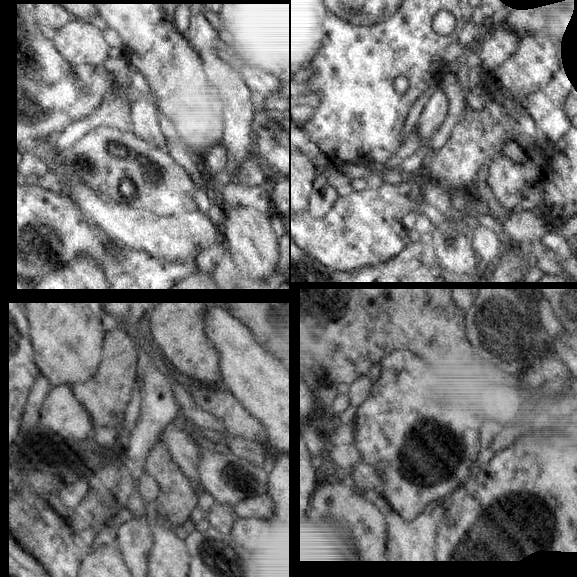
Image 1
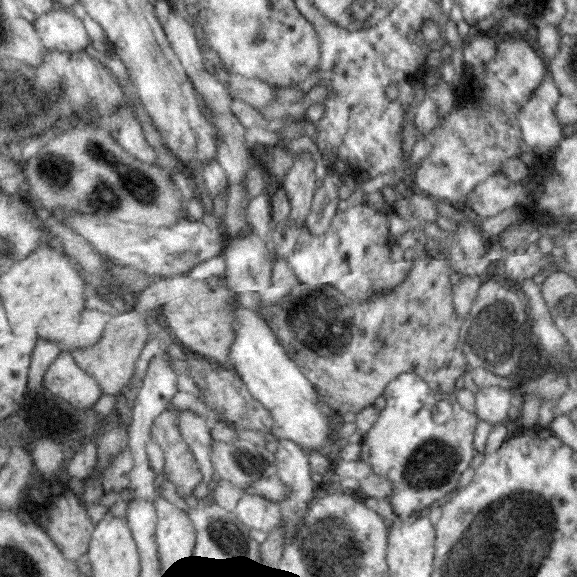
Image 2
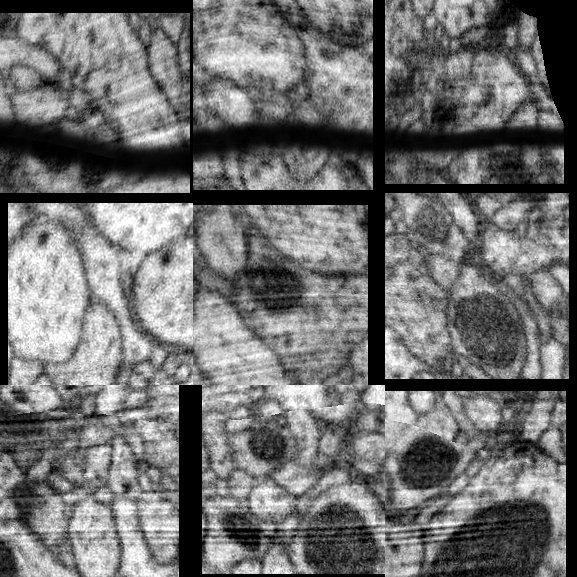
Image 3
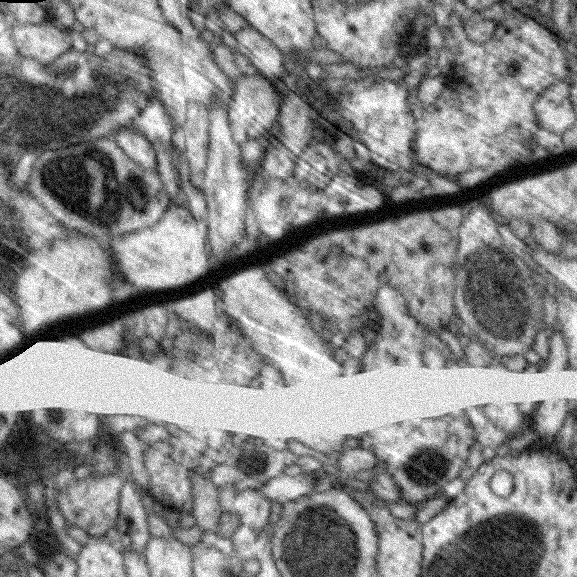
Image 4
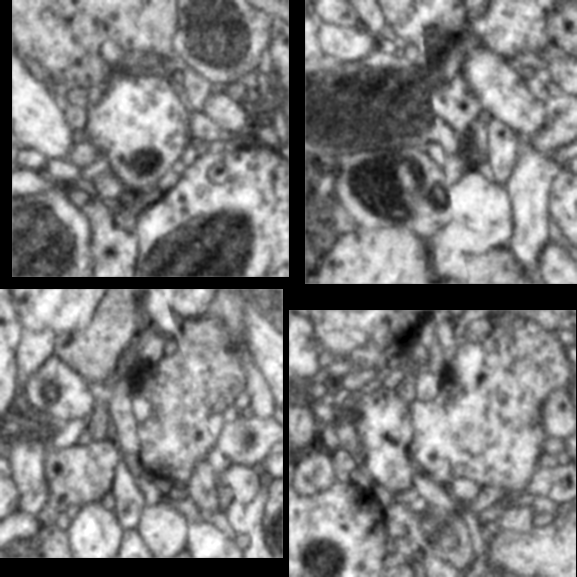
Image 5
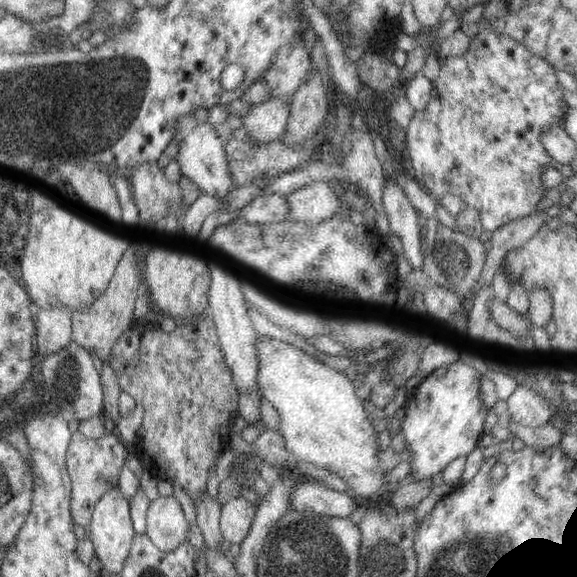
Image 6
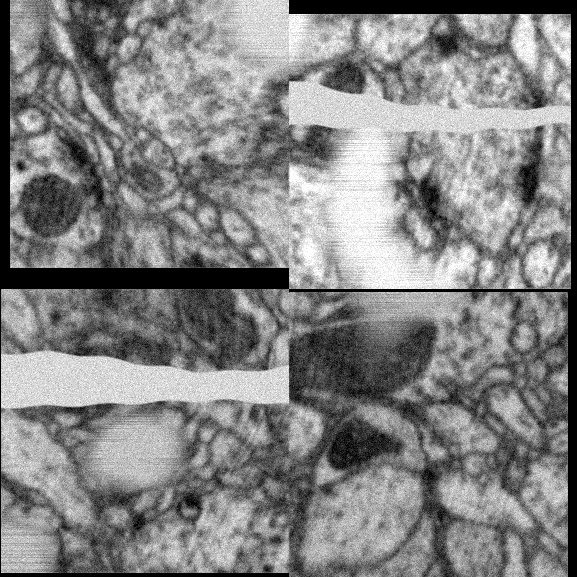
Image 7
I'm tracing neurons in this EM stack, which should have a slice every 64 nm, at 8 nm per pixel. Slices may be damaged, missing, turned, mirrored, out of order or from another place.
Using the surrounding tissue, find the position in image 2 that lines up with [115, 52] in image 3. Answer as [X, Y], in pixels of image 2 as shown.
[125, 2]

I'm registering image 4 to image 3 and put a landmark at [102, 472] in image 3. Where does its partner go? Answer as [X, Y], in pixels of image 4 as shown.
[110, 514]

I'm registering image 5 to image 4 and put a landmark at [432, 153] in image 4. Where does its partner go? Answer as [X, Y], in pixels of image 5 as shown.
[431, 463]

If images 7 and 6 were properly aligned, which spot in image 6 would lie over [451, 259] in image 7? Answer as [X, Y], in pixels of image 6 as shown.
[160, 511]

